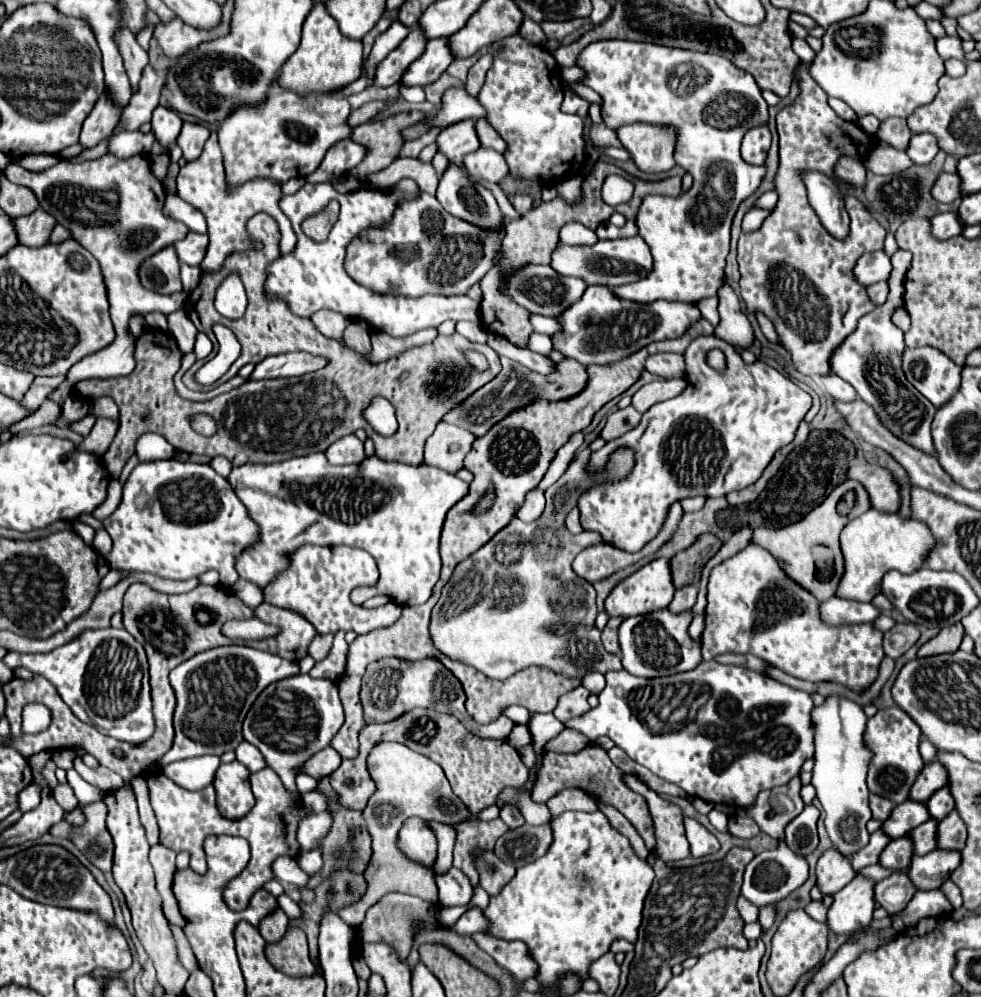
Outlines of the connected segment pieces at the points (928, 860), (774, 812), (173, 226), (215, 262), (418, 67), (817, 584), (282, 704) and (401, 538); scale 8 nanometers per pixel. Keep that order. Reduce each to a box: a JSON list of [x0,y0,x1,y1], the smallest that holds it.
[[910,849,962,891],[738,775,804,841],[4,153,188,381],[176,131,296,271],[402,39,454,85],[752,479,872,601],[244,675,344,791],[226,453,468,605]]

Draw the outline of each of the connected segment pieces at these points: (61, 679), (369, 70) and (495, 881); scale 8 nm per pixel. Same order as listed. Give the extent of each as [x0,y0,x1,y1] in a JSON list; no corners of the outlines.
[[4,629,156,745],[364,21,410,81],[476,851,516,897]]

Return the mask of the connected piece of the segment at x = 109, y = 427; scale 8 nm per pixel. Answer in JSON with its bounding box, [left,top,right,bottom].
[78,419,118,457]

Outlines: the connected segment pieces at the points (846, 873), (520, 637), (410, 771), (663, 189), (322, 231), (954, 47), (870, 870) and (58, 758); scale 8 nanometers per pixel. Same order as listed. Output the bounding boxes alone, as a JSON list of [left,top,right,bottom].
[[816,849,854,895],[432,501,684,679],[340,742,470,927],[620,175,682,219],[302,200,339,241],[936,37,964,61],[860,863,894,882],[52,749,78,769]]

